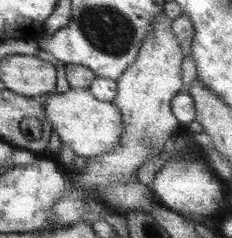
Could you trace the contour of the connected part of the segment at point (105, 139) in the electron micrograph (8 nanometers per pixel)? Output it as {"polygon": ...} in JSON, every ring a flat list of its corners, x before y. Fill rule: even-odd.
{"polygon":[[70,87,64,93,56,91,49,94,45,105,45,117,51,123,52,131,59,135,65,145,77,155,86,158,101,156,111,152,115,146,121,146,125,137,125,123,121,111,113,102,104,102,95,98,88,89,73,89]]}

